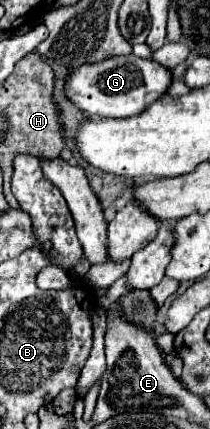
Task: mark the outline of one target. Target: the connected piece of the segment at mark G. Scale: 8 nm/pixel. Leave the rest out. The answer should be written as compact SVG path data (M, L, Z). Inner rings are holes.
M116 56L100 64L86 64L74 68L66 80L68 98L84 110L88 116L104 118L130 118L148 108L164 96L172 84L172 70L164 68L156 60L144 60L138 56Z

